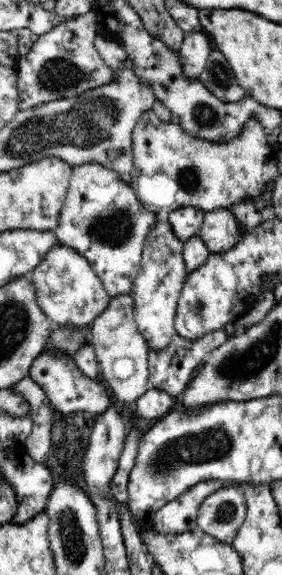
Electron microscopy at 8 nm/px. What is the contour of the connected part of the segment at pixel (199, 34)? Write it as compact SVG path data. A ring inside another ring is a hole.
M200 30L190 32L178 54L181 73L185 79L197 79L205 68L209 55L214 50L211 39Z

